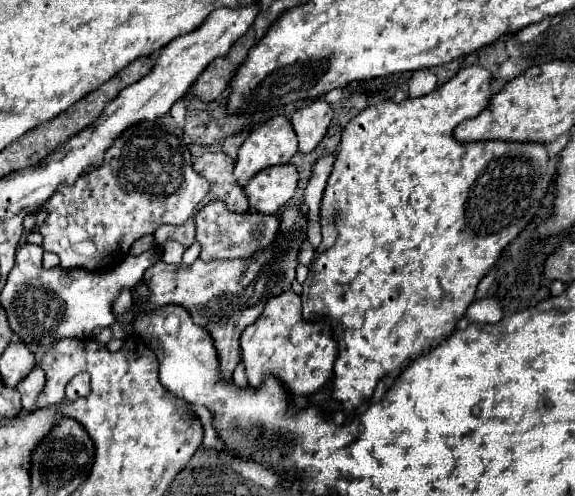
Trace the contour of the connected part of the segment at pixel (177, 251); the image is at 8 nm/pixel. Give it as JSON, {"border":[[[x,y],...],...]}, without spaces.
{"border":[[[166,241],[160,249],[162,249],[162,261],[180,265],[180,261],[182,261],[182,253],[184,253],[184,247],[182,247],[180,243],[176,243],[176,241]]]}

